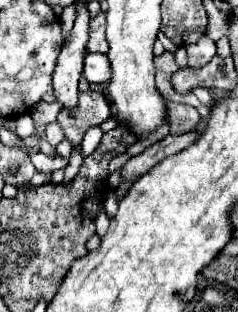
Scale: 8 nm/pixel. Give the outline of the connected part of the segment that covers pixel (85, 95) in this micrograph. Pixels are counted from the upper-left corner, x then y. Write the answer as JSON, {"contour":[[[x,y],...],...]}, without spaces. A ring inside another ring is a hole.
{"contour":[[[95,90],[79,92],[79,102],[75,111],[63,109],[57,116],[61,128],[65,130],[65,136],[73,144],[79,144],[83,140],[83,134],[87,132],[87,128],[99,126],[107,118],[111,118],[109,100],[97,94]]]}

